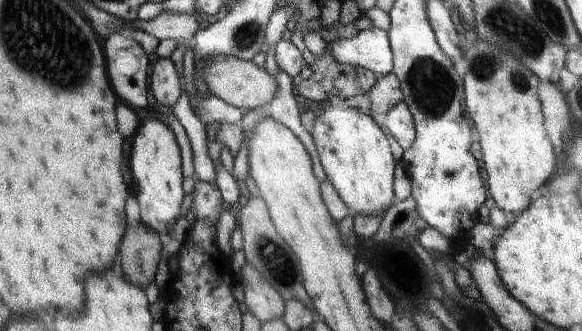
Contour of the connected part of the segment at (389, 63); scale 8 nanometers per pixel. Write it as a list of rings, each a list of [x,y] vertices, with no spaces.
[[[378,27],[361,31],[351,39],[337,38],[328,50],[339,64],[366,68],[379,78],[393,72],[394,54],[389,35]]]

